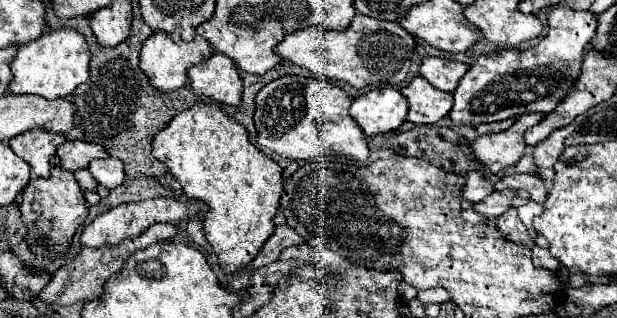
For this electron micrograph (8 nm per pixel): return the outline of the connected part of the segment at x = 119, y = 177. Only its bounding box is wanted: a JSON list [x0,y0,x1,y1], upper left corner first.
[89,157,125,188]

